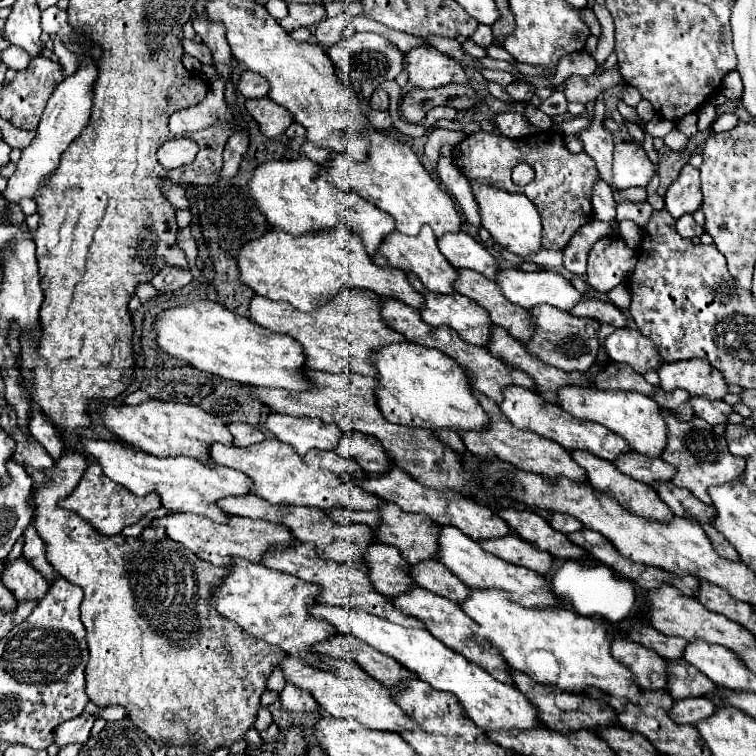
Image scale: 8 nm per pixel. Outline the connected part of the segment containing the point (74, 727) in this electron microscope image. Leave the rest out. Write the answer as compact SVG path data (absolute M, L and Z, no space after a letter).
M86 711L82 715L62 723L60 727L54 729L54 745L66 747L72 743L86 743L86 739L90 737L92 723L94 723L94 717Z

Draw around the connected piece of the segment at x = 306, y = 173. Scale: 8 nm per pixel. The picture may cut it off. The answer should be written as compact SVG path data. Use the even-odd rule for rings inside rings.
M306 157L292 161L266 161L254 167L248 181L248 191L258 205L258 211L268 219L270 227L298 235L342 225L362 239L368 255L374 255L380 241L396 227L394 219L390 219L386 211L380 211L354 191L342 191L334 187L326 177L326 169L318 167Z

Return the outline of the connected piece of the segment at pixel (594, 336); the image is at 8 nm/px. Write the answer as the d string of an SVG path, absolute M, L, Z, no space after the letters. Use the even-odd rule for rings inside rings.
M536 305L528 313L530 313L528 321L534 325L534 335L530 341L524 343L524 347L534 357L538 357L546 365L558 367L566 373L572 373L572 371L586 373L596 363L596 355L600 349L600 345L598 345L600 323L596 319L574 317L568 311L562 311L562 309L550 307L550 305Z

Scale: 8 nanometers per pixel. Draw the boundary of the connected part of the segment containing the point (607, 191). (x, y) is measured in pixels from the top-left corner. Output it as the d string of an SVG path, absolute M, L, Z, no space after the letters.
M598 179L592 187L592 209L594 209L594 217L600 221L612 221L616 217L612 187L604 179Z

